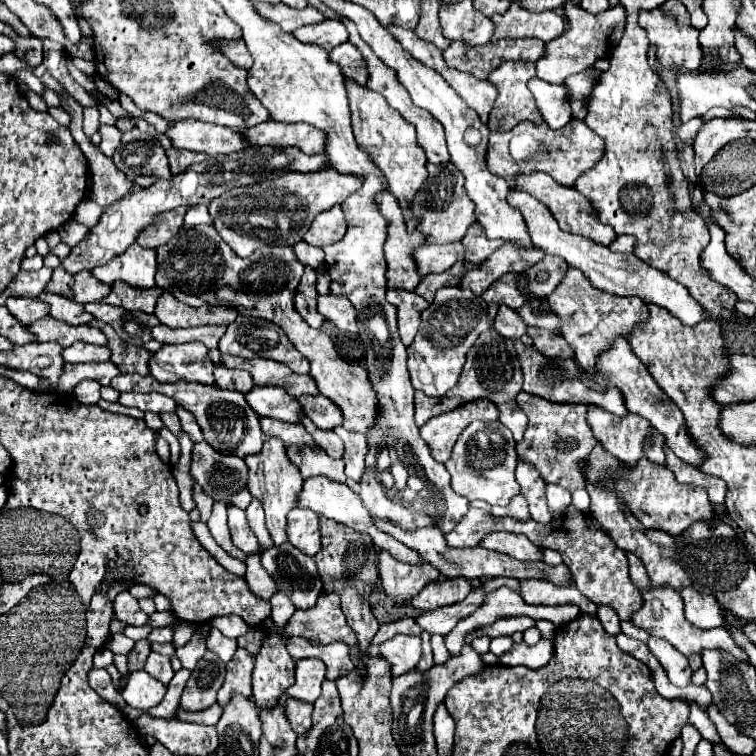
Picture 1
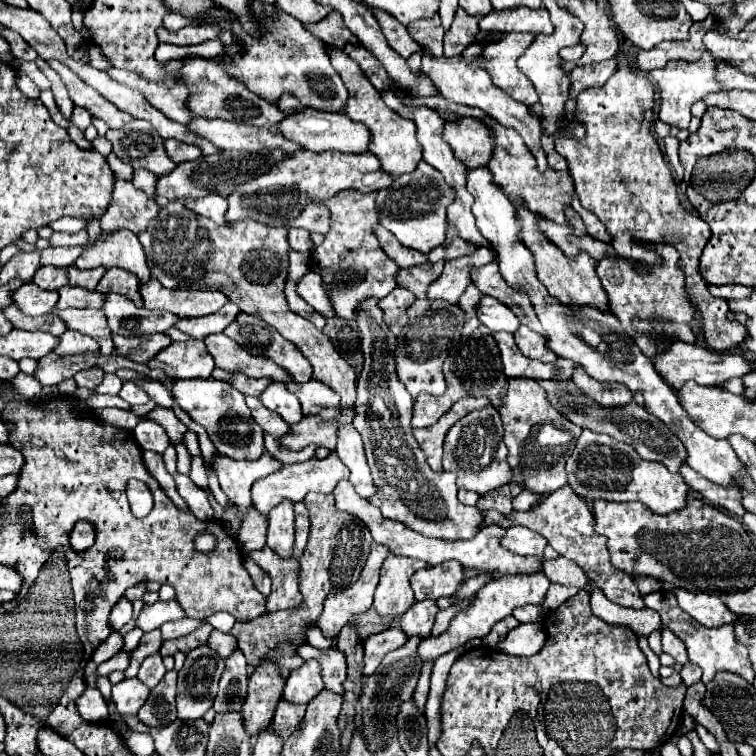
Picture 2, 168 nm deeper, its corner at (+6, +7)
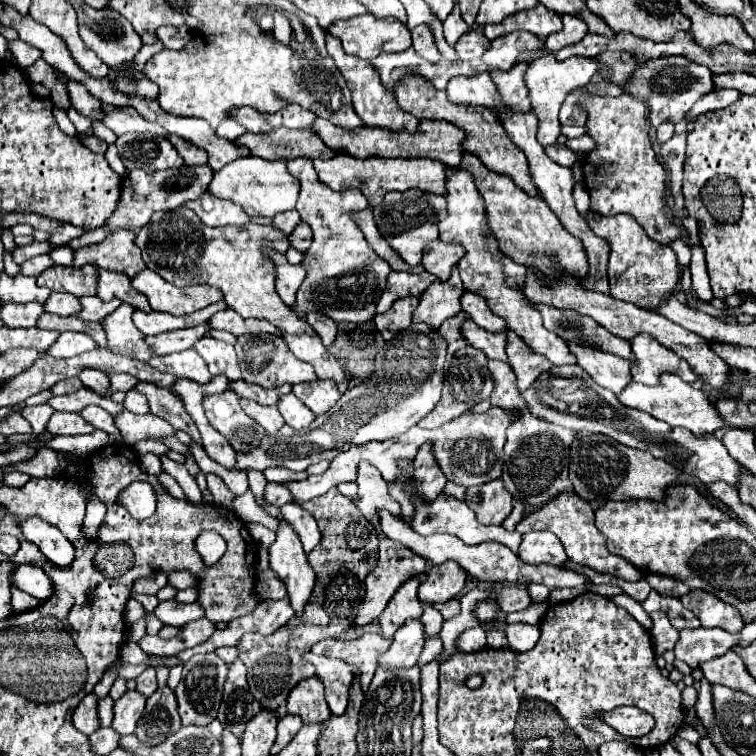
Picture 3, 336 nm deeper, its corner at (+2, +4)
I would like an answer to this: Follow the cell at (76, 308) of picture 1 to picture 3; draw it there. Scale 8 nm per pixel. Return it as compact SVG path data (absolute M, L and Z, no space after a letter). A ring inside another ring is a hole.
M80 297L78 301L82 305L82 311L76 313L76 317L82 321L94 321L94 323L98 323L100 319L104 319L104 315L110 315L116 307L122 305L120 299L112 299L104 303L98 297Z

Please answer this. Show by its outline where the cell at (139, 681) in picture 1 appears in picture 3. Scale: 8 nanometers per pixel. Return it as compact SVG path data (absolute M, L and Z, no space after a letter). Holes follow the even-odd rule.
M126 691L114 705L114 721L112 729L120 735L128 735L136 729L140 715L144 715L146 697L138 691Z

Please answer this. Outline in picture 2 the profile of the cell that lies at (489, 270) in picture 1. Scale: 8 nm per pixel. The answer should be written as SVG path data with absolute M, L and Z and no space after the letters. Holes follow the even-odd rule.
M478 248L478 250L474 250L474 254L460 256L456 260L446 262L444 272L438 276L438 280L434 280L430 284L426 298L428 300L446 300L450 304L456 304L460 294L470 284L472 266L488 264L490 260L494 260L494 252L488 248Z

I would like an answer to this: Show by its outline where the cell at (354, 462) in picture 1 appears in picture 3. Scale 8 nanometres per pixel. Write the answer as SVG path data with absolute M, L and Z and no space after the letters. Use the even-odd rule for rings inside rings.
M362 461L358 465L358 479L356 479L356 483L358 483L358 501L356 501L356 507L380 531L376 513L380 509L386 509L392 515L398 515L400 513L400 503L390 497L388 483L382 479L380 471L376 467L372 467L368 461Z

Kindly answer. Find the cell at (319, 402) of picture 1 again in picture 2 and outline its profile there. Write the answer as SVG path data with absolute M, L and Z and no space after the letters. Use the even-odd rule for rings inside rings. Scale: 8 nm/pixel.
M308 380L304 384L300 382L288 382L286 384L290 392L294 392L302 404L304 414L318 414L320 408L334 408L340 404L340 396L332 392L332 388L320 384L320 380Z

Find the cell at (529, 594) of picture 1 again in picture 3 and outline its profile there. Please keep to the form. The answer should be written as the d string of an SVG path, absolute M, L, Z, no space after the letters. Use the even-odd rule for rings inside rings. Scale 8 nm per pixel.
M450 599L448 603L444 603L444 605L434 605L434 607L442 613L442 617L444 617L444 619L456 617L456 615L460 613L460 601L458 601L458 599Z

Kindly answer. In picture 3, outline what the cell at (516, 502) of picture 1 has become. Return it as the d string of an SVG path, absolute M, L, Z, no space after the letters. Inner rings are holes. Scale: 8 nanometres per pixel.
M502 479L470 487L466 503L484 525L500 525L512 511L512 495L508 495Z

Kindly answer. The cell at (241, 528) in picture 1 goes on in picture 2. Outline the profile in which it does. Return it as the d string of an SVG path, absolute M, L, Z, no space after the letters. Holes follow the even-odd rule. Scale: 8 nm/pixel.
M218 452L214 454L214 470L220 480L220 486L226 492L226 496L232 502L236 502L236 508L224 510L224 516L222 516L222 522L226 522L226 530L232 536L236 536L242 516L250 506L252 484L262 476L278 472L280 468L282 468L282 462L276 460L274 456L268 456L268 454L264 454L256 462L232 460L232 458L222 456Z

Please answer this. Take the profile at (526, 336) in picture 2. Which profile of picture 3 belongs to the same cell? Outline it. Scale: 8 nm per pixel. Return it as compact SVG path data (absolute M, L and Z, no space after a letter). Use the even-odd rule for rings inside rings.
M508 331L508 359L518 377L520 391L528 389L542 373L552 369L552 363L544 355L534 353L514 331Z

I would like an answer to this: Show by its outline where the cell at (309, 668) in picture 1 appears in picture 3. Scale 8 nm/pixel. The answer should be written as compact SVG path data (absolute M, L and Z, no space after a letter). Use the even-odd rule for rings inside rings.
M318 677L302 679L288 695L288 713L300 715L304 723L320 723L330 717L330 707L324 697L324 685Z

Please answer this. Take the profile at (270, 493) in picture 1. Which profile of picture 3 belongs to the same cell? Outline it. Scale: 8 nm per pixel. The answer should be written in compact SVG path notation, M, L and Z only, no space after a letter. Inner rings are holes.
M280 519L280 527L276 531L276 541L270 547L270 569L284 581L290 603L296 613L300 613L312 593L316 573L306 561L306 553L296 531Z

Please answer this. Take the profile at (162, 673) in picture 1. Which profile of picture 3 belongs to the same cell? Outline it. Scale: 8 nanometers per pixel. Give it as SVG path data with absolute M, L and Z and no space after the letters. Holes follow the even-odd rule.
M148 667L140 677L136 677L136 689L150 697L156 689L158 689L158 683L156 683L156 669L154 667Z

